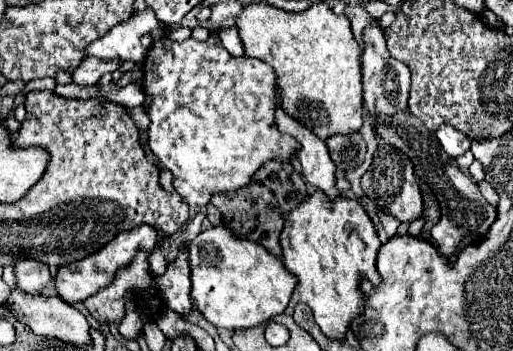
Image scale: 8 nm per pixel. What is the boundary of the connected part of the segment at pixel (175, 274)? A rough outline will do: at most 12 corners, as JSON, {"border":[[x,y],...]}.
{"border":[[186,249],[156,277],[164,303],[178,315],[192,311]]}

